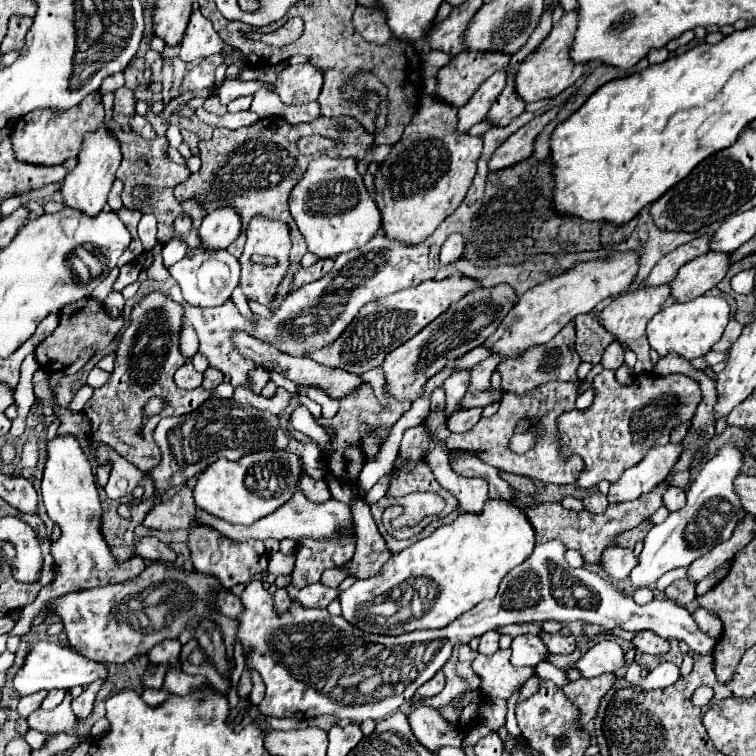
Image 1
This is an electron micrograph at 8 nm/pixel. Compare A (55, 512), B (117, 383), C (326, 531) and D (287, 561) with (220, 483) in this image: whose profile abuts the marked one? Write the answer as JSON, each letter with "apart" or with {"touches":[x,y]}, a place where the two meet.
{"A":"apart","B":"apart","C":{"touches":[247,524]},"D":"apart"}

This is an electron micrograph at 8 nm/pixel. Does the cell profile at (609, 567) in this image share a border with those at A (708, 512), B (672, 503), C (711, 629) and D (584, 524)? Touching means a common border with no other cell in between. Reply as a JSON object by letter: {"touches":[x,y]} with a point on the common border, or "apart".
{"A":{"touches":[634,567]},"B":"apart","C":"apart","D":{"touches":[602,553]}}

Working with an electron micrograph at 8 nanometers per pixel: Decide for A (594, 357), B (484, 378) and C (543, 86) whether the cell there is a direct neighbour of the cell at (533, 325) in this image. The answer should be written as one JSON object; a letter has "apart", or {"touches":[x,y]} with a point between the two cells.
{"A":{"touches":[581,314]},"B":{"touches":[497,354]},"C":"apart"}

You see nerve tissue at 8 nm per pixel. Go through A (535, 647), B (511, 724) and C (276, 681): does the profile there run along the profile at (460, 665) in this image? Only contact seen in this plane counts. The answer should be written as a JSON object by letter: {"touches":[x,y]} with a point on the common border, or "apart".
{"A":"apart","B":"apart","C":{"touches":[453,653]}}

